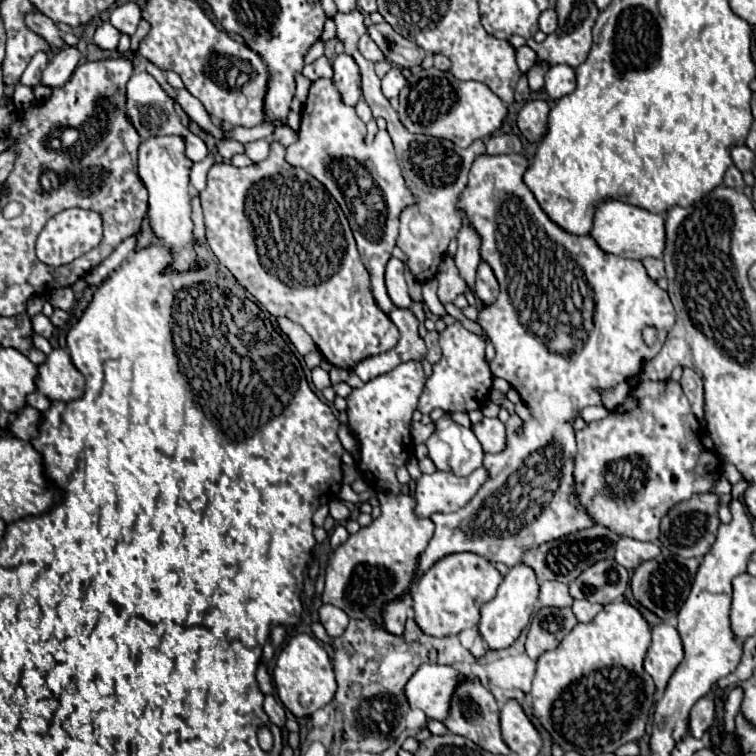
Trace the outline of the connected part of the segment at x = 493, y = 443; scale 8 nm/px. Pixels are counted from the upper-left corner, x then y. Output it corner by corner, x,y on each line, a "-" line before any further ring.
484,418
482,422
474,424
472,430
478,436
484,452
500,452
504,448
504,424
498,418

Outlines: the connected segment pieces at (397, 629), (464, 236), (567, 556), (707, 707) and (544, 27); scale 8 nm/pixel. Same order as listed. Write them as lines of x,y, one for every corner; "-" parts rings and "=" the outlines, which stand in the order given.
406,596
404,600
394,600
384,608
384,614
380,618
380,622
384,624
384,628
392,634
402,634
404,630
404,622
406,622
406,612
410,608
410,596
=
464,222
464,226
458,232
458,250
456,250
456,266
466,280
468,288
474,288
474,276
476,276
476,266
480,264
480,246
482,240
478,240
478,232
470,228
470,222
=
594,524
588,530
580,530
578,534
570,534
546,544
540,544
538,548
532,548
530,552
522,554
522,564
530,566
536,576
538,582
542,580
558,580
562,584
570,584
572,580
576,580
580,576
580,572
584,572
588,566
592,566
598,560
604,558
612,558
614,556
614,546
620,540
618,534
610,532
608,528
602,528
602,524
=
702,698
694,704
692,712
690,712
690,736
694,738
702,738
702,734
706,730
710,730
710,726
716,722
716,704
712,698
=
546,10
540,16
540,30
544,34
552,34
556,30
556,12
554,10

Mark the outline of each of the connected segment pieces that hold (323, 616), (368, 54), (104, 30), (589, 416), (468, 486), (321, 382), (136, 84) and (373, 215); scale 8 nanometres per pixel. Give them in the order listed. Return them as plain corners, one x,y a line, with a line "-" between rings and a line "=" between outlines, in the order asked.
324,604
324,606
320,608
320,622
322,622
322,626
326,628
326,632
328,632
330,638
342,636
342,632
346,630
348,620
350,620
350,618
346,616
346,612
340,610
340,608
336,608
336,606
=
364,34
364,36
360,38
358,50
360,50
360,54
362,54
364,58
368,58
368,60
372,60
372,62
384,60
384,54
380,52
380,48
374,44
374,40
372,40
368,34
=
104,22
94,34
94,42
104,50
114,50
118,46
118,40
120,40
120,32
110,22
=
590,406
590,408
584,408
580,416
582,416
586,422
594,422
594,420
606,418
608,414
610,414
610,410
606,410
604,406
=
484,468
474,470
466,478
440,470
436,470
434,474
422,474
422,478
416,482
414,492
414,498
418,502
416,514
430,516
434,512
456,512
470,502
470,498
478,492
484,480
=
314,368
314,370
312,370
312,382
314,382
314,386
316,386
318,390
324,390
324,388
332,386
328,372
322,370
322,368
=
136,72
136,74
130,78
130,82
128,82
126,98
128,98
128,102
126,102
126,106
128,106
128,116
130,116
132,124
136,126
138,134
142,136
142,140
152,138
152,136
162,136
162,134
178,134
178,136
184,136
184,140
186,140
186,144
188,144
188,150
192,150
192,152
188,152
192,162
200,162
200,160
204,160
204,158
208,156
206,144
204,144
198,136
194,136
194,134
180,122
178,114
174,112
176,100
166,94
166,90
160,86
160,82
158,82
152,74
148,74
148,72
=
320,78
310,86
308,100
302,110
298,142
286,148
286,162
304,168
336,198
350,222
362,262
370,272
376,304
384,314
390,314
394,304
386,292
384,270
396,246
398,218
402,208
418,204
418,196
414,196
404,182
390,134
382,130
374,136
374,140
370,140
366,134
366,124
356,116
352,106
342,104
342,96
338,96
332,80

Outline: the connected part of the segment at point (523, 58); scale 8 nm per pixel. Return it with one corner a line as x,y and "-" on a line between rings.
522,46
516,50
516,60
518,60
518,66
522,72
526,72
534,62
536,62
536,52
528,46

